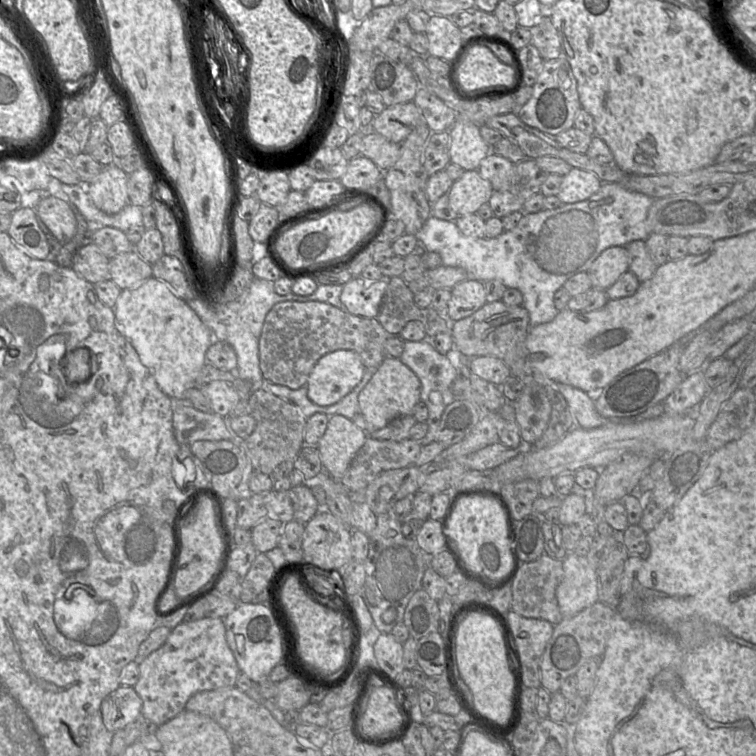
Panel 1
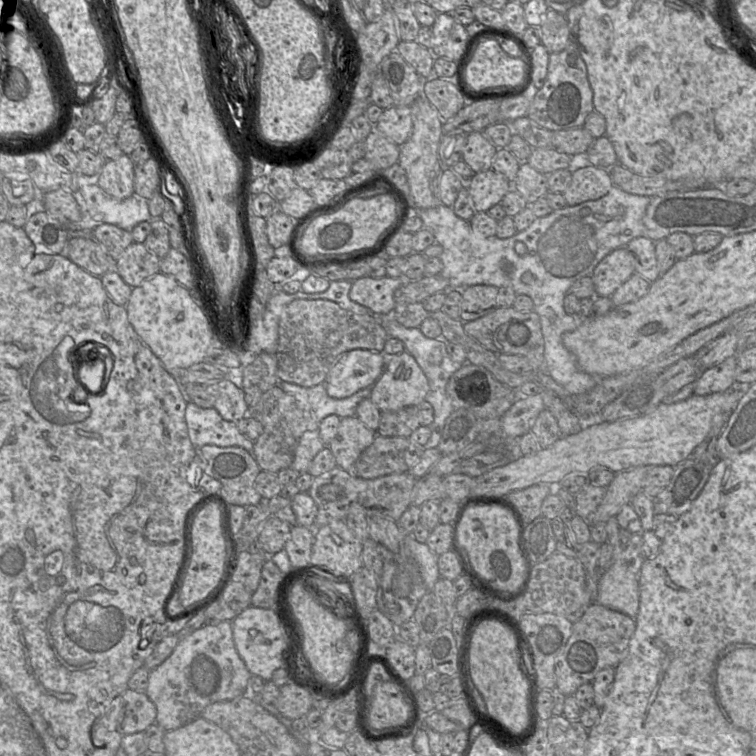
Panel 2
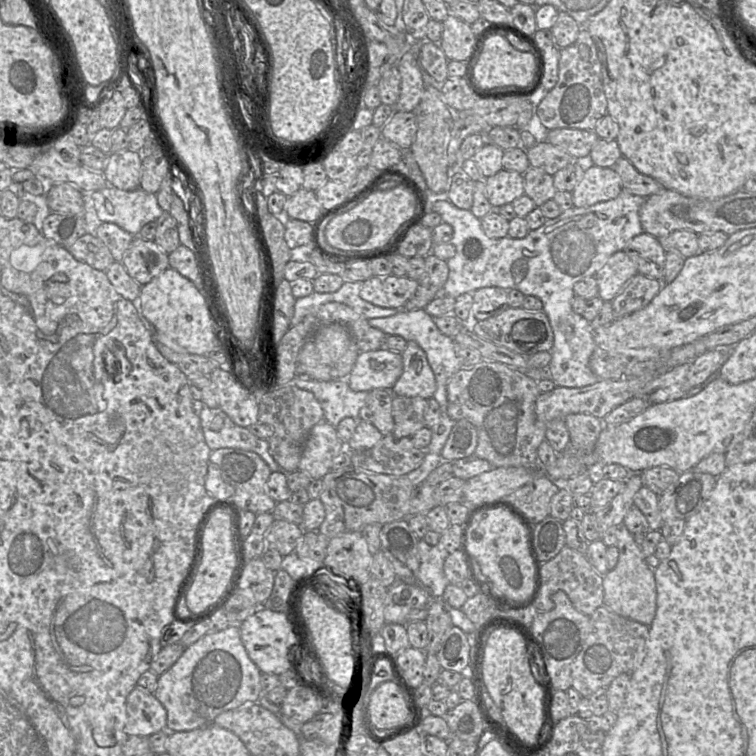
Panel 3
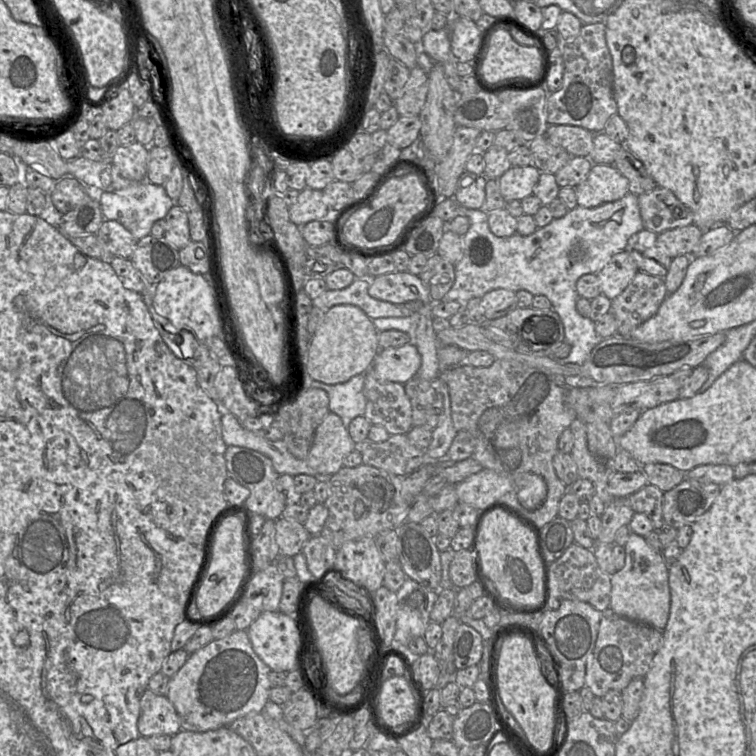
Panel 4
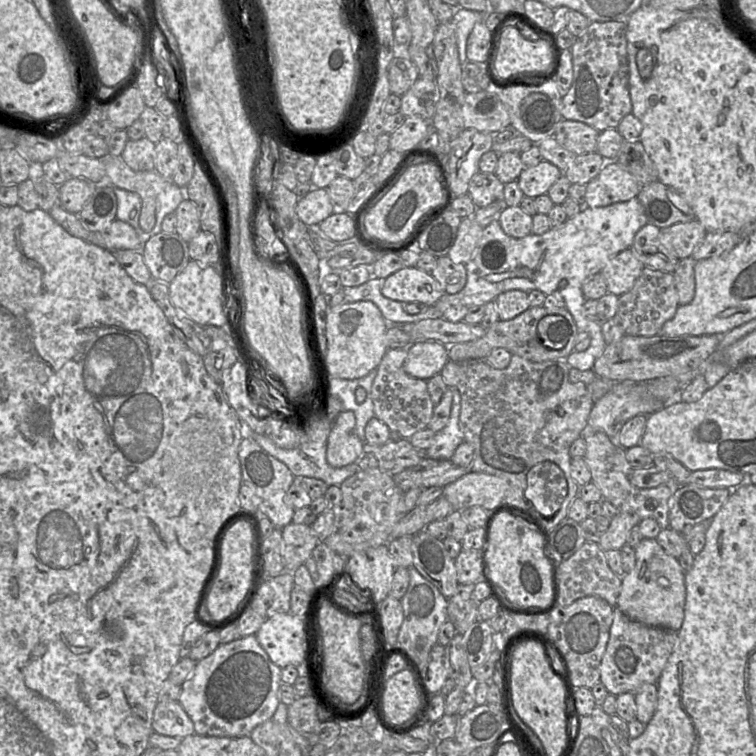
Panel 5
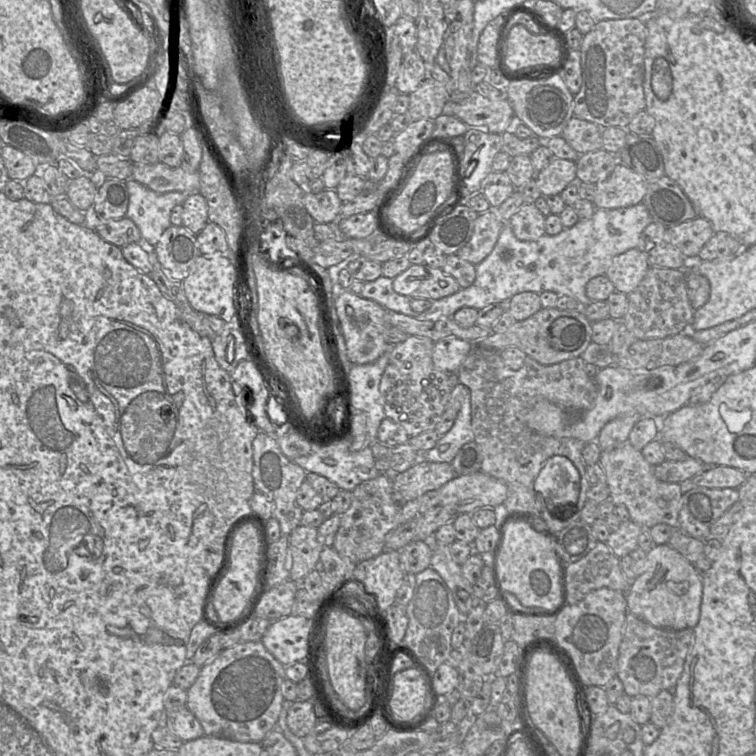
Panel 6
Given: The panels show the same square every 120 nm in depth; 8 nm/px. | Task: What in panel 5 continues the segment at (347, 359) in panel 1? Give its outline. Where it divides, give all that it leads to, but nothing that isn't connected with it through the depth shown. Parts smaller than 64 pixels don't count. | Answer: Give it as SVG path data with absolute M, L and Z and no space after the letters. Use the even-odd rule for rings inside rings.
M413 342L408 348L404 371L415 378L427 380L440 373L449 361L448 347L439 342Z

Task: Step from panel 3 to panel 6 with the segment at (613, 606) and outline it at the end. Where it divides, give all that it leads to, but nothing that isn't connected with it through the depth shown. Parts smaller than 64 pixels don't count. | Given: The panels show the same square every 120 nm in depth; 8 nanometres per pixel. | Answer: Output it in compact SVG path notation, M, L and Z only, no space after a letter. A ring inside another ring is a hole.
M662 544L647 552L647 569L631 582L626 600L629 612L648 624L661 629L682 630L697 625L702 594L702 575L679 552Z

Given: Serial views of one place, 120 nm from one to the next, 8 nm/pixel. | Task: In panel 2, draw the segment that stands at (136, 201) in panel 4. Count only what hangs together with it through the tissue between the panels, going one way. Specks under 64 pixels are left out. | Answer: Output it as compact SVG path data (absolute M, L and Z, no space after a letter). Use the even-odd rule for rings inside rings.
M98 184L85 185L79 189L90 216L98 223L118 226L126 231L141 222L149 222L148 199L136 194L125 199L108 195Z

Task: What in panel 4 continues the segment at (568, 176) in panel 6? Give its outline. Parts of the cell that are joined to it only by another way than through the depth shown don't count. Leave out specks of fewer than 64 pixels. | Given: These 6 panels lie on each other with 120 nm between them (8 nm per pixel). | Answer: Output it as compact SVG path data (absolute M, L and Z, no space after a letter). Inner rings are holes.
M534 165L512 166L498 179L501 195L506 202L532 195L540 174L541 171Z

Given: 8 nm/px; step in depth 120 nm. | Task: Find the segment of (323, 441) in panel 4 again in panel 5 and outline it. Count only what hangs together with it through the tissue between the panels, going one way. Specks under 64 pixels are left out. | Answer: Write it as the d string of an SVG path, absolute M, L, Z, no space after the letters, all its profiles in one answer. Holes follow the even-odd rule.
M342 411L336 417L326 444L326 461L332 467L343 467L363 454L365 441L356 432L356 418L352 411Z

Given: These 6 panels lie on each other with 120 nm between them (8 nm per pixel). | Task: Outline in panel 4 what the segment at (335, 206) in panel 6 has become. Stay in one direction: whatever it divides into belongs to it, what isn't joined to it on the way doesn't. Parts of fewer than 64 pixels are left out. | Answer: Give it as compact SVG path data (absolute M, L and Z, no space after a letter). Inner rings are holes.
M308 187L302 190L296 202L289 206L289 215L291 221L298 226L304 226L310 221L330 219L323 192Z

